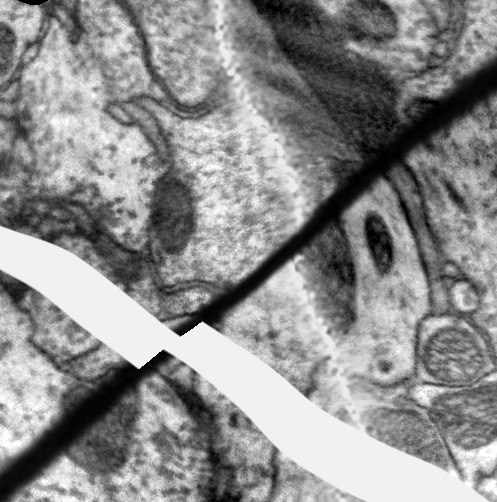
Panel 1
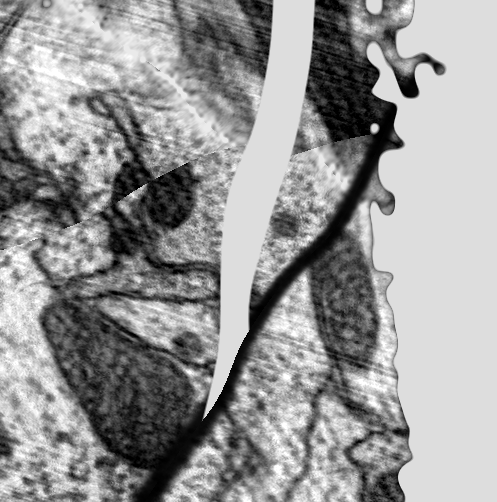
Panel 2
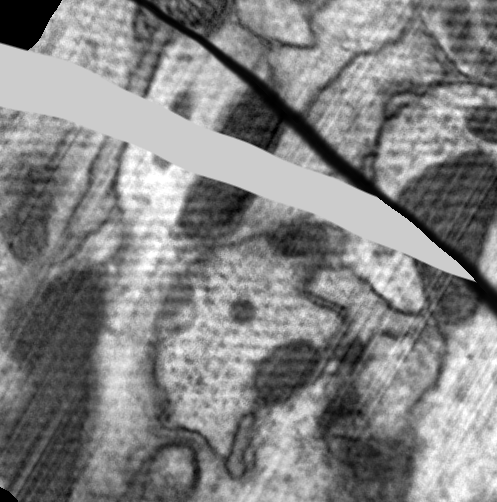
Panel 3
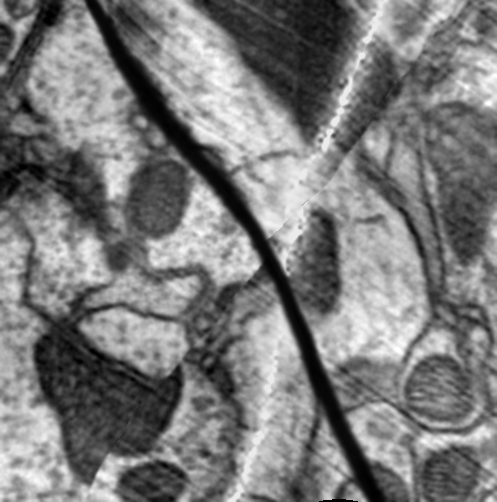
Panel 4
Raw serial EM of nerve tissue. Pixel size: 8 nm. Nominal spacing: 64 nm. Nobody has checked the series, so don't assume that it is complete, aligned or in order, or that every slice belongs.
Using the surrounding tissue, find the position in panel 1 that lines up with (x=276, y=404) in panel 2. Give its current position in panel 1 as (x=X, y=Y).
(x=245, y=425)

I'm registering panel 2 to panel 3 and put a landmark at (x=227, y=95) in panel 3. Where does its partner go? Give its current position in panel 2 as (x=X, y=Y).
(x=383, y=324)

